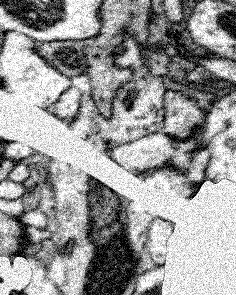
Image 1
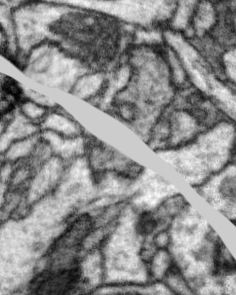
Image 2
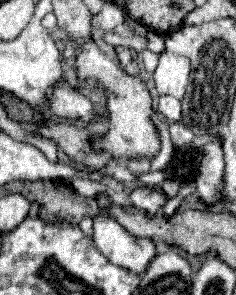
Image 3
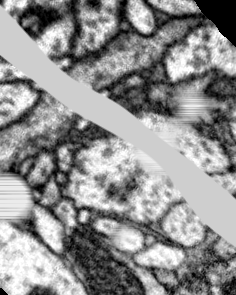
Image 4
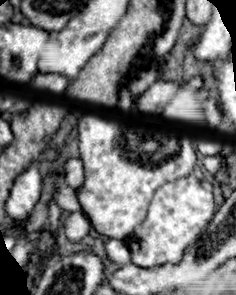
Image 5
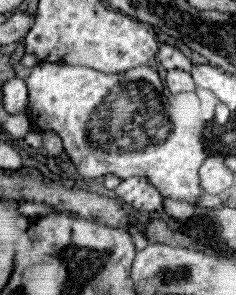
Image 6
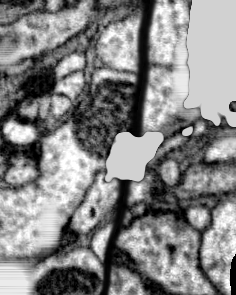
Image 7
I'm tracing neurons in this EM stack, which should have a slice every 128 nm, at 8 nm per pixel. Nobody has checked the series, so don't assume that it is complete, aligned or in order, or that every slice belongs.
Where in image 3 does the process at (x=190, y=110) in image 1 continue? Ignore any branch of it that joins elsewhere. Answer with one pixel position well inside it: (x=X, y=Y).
(x=150, y=201)

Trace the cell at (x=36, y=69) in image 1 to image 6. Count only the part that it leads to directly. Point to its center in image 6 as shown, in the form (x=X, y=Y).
(x=178, y=81)

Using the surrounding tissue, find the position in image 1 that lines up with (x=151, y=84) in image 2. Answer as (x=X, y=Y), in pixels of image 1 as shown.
(x=132, y=73)

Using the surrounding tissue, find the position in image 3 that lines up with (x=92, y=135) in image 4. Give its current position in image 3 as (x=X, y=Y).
(x=112, y=176)

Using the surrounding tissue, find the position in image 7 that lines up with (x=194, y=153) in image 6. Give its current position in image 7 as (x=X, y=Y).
(x=55, y=155)

